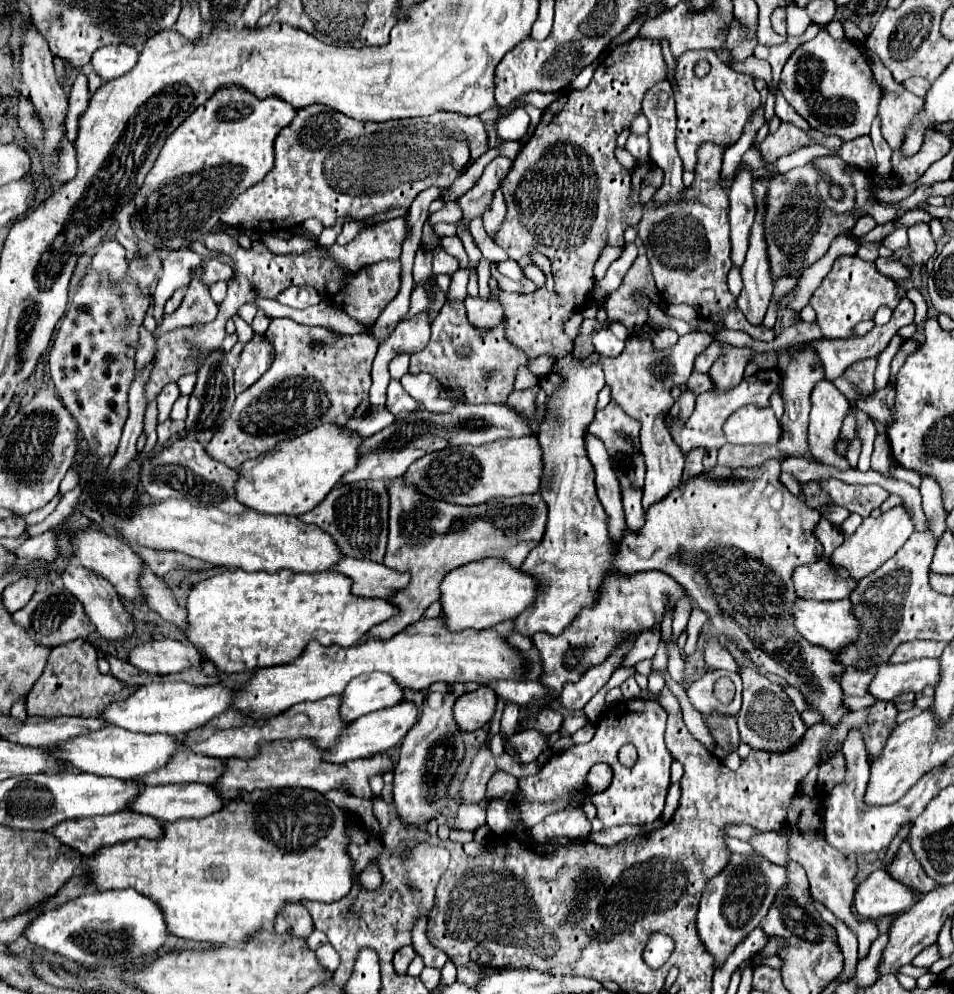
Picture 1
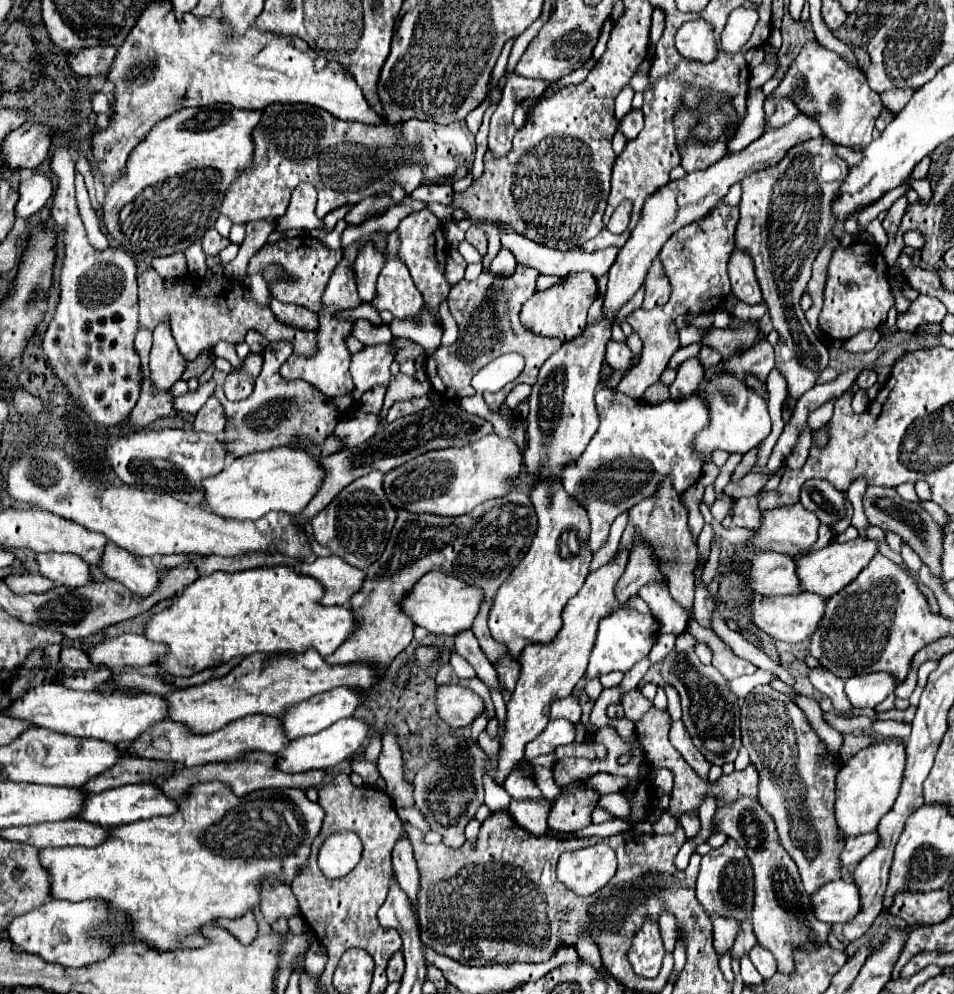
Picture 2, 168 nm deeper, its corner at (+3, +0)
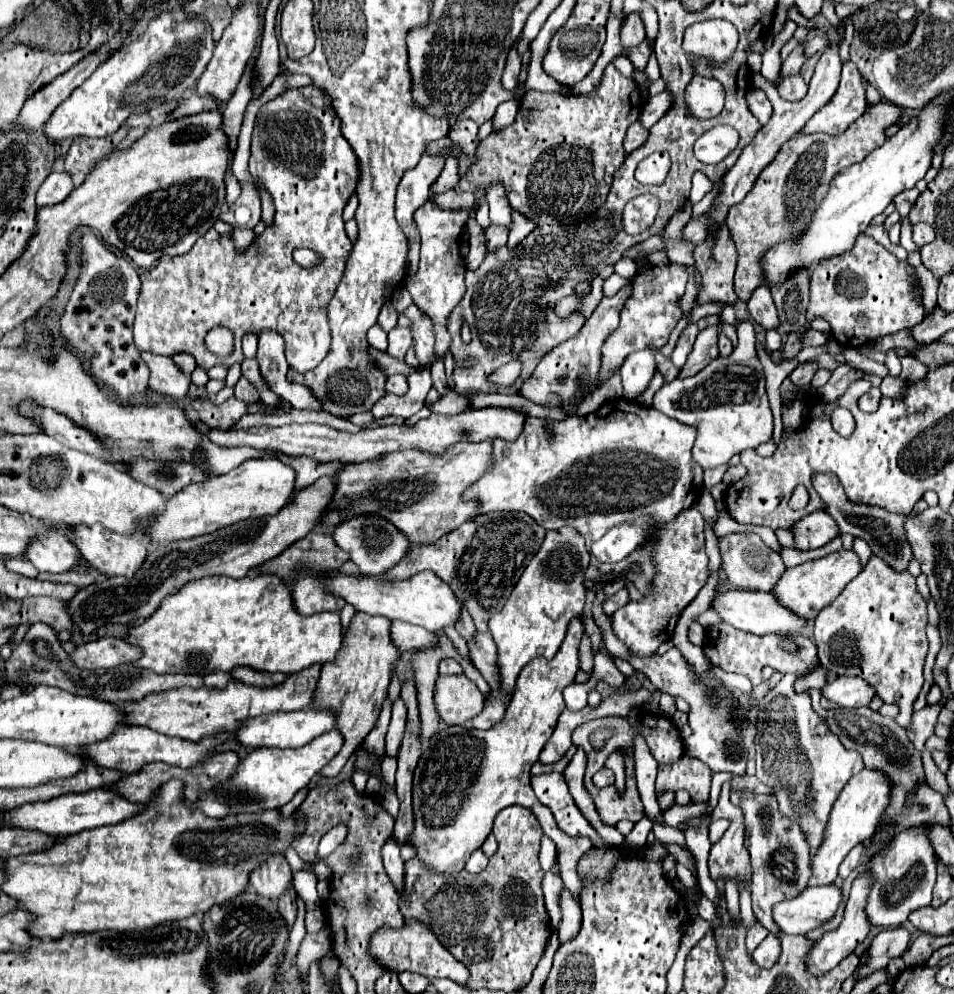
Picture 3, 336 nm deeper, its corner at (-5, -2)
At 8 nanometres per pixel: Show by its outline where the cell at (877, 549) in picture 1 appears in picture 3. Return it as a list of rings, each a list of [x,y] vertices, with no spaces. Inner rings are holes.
[[[841,548],[839,552],[827,554],[819,560],[809,560],[795,568],[787,568],[783,578],[775,586],[773,594],[779,598],[779,602],[785,608],[789,608],[805,618],[815,618],[829,602],[833,602],[833,598],[839,596],[839,592],[861,572],[861,568],[863,566],[861,566],[859,556],[853,550]]]

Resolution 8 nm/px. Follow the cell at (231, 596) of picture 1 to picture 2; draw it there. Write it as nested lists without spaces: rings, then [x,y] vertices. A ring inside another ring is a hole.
[[[289,566],[253,568],[233,574],[213,572],[197,578],[177,598],[173,598],[169,608],[155,614],[145,628],[145,636],[167,646],[167,652],[157,660],[157,666],[161,666],[163,674],[173,676],[191,676],[231,660],[233,656],[249,656],[253,652],[269,656],[289,652],[303,654],[313,648],[321,656],[329,656],[349,636],[349,630],[353,630],[353,614],[349,614],[349,606],[321,606],[317,598],[321,598],[321,586],[317,586],[313,578],[303,578]]]

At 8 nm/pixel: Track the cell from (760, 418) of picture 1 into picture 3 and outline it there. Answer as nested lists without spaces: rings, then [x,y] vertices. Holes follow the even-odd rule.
[[[737,322],[739,344],[727,358],[713,360],[699,374],[673,380],[653,396],[653,408],[683,422],[697,426],[699,436],[691,450],[693,460],[703,468],[717,468],[747,448],[757,448],[773,436],[773,416],[765,390],[763,366],[755,352],[755,332],[751,322]]]

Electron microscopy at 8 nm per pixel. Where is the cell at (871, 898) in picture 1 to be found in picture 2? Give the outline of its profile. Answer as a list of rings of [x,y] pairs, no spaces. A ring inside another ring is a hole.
[[[833,880],[815,890],[809,900],[817,920],[827,924],[847,922],[859,910],[857,886],[853,886],[853,882]]]

